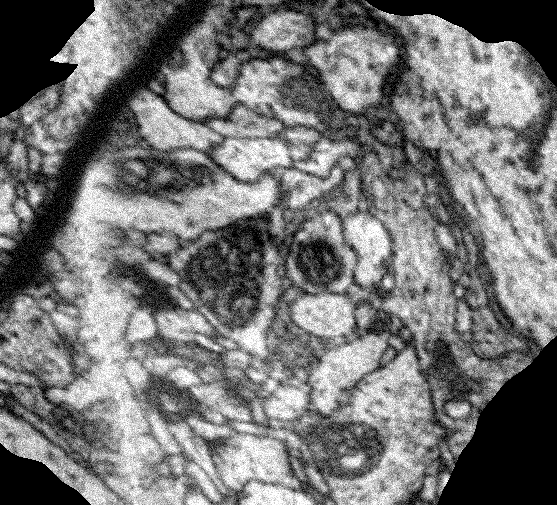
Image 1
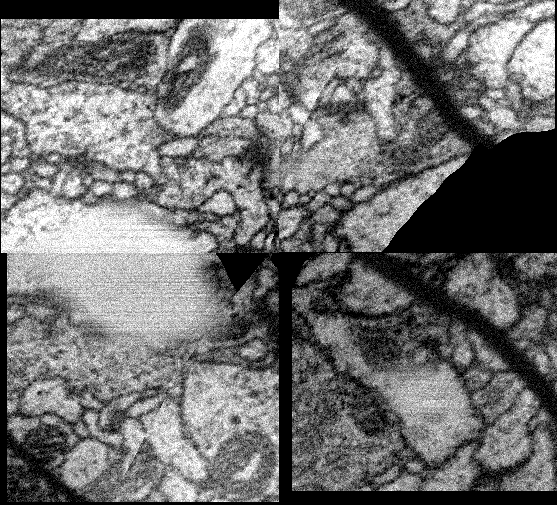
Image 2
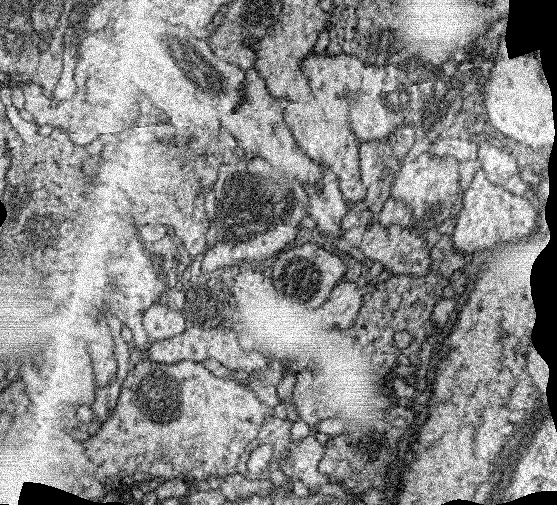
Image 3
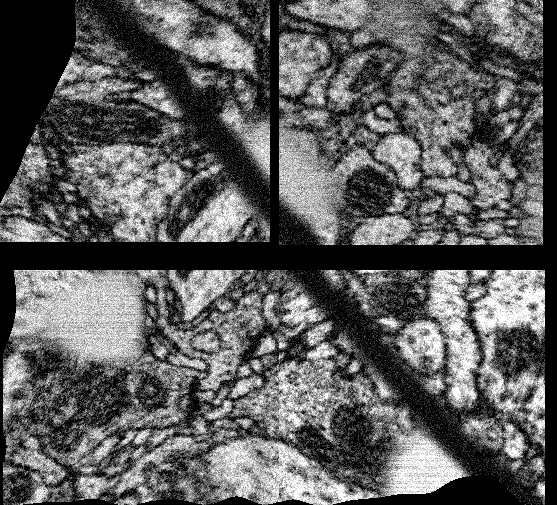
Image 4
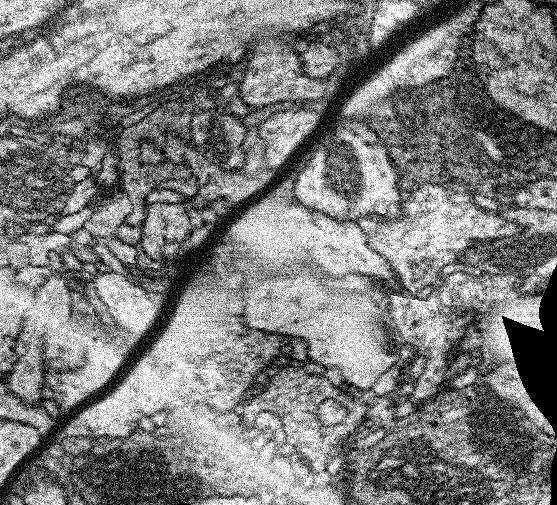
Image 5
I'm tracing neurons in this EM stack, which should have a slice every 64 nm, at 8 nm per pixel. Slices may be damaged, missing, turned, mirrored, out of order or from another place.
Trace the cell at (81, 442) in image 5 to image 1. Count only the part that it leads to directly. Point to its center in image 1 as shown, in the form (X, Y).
(153, 453)

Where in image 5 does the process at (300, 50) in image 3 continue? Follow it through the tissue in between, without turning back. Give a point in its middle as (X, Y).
(441, 223)

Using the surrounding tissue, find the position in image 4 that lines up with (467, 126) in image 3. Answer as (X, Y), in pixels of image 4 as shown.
(249, 15)

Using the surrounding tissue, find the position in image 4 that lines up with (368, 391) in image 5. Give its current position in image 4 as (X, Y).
(182, 324)

